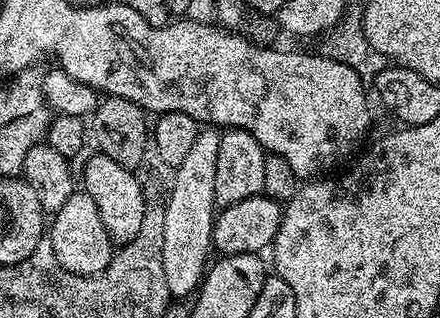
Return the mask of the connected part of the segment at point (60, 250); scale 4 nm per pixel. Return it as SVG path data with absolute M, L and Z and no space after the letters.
M84 191L74 192L60 207L60 211L53 214L48 225L48 245L49 241L59 267L66 273L75 273L78 279L105 273L116 252L116 246L104 223L100 223L100 211L96 211L96 203L92 203L92 199Z

